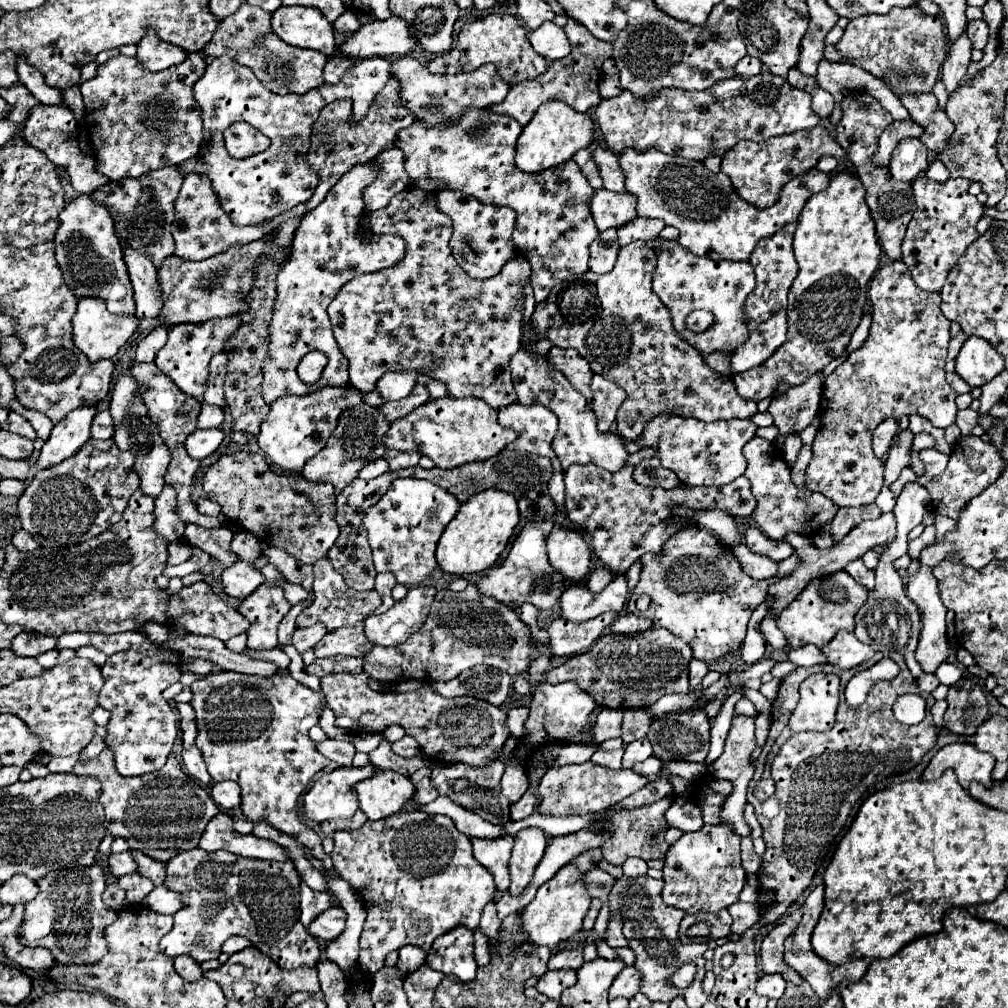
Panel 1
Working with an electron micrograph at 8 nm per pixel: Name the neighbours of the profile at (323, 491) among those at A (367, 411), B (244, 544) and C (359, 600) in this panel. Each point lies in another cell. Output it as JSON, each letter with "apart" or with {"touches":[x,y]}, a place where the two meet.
{"A":{"touches":[319,482]},"B":{"touches":[254,535]},"C":{"touches":[320,559]}}

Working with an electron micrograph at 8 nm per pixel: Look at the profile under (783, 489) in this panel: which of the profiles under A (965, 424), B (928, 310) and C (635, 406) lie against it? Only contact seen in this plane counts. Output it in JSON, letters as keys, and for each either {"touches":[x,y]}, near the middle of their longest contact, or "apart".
{"A":"apart","B":{"touches":[823,495]},"C":"apart"}

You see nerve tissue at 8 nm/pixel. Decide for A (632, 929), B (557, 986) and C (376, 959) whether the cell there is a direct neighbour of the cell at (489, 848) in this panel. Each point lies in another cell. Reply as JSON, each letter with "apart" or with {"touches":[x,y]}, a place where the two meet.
{"A":"apart","B":"apart","C":{"touches":[485,866]}}

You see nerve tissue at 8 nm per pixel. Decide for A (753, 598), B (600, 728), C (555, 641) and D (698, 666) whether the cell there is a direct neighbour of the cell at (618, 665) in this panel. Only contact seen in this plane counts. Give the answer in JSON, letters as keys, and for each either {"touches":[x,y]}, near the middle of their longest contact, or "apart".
{"A":{"touches":[677,636]},"B":{"touches":[612,708]},"C":{"touches":[585,651]},"D":{"touches":[687,675]}}

